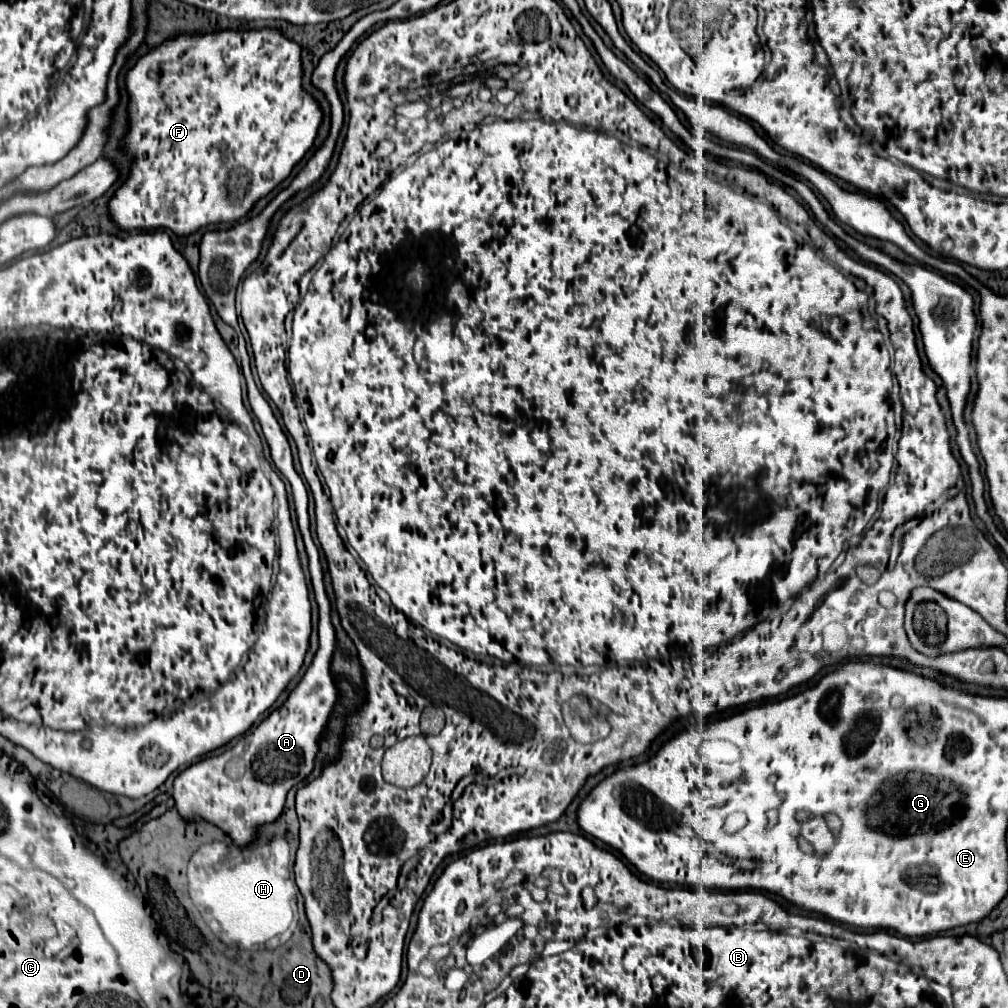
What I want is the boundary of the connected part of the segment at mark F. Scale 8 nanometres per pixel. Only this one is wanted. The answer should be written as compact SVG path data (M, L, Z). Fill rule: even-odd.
M262 29L262 31L222 31L222 33L212 33L212 35L178 35L172 41L166 41L164 45L152 49L146 57L138 59L138 63L128 71L126 75L126 87L130 93L130 133L126 135L126 151L130 151L136 159L132 165L132 173L128 177L128 181L114 193L114 197L110 199L110 215L112 219L122 227L122 229L158 229L158 227L166 227L172 229L176 235L190 235L200 227L212 225L212 223L226 223L226 221L236 221L240 217L244 217L252 205L268 195L278 183L282 183L292 167L308 153L308 149L314 143L314 137L318 133L320 121L322 121L322 111L318 107L318 103L302 91L302 63L300 63L300 47L288 39L284 39L278 31L274 29ZM234 169L246 169L250 179L248 179L248 187L242 199L234 201L230 197L230 189L228 189L228 181L230 181L230 173Z

